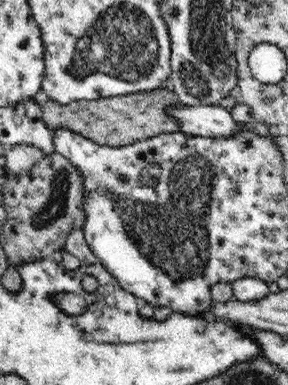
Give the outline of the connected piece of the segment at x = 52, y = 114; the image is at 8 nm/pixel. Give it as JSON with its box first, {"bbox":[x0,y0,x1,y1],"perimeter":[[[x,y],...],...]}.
{"bbox":[41,85,184,147],"perimeter":[[[167,85],[148,92],[134,92],[134,94],[90,101],[74,101],[70,104],[60,104],[48,99],[41,105],[41,111],[43,121],[51,131],[66,128],[98,144],[122,147],[152,138],[154,135],[180,131],[180,125],[167,114],[167,110],[174,105],[184,104],[181,104],[177,95],[170,91]]]}

